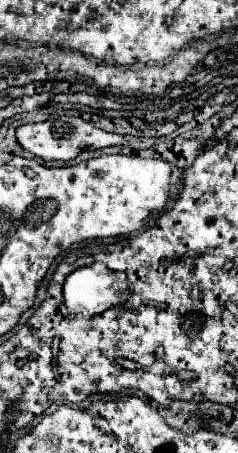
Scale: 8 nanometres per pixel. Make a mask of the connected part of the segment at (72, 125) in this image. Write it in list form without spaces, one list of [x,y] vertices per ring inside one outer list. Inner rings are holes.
[[[60,117],[54,121],[44,121],[44,123],[28,123],[16,129],[18,143],[30,151],[32,155],[44,159],[44,161],[68,161],[74,159],[78,153],[86,149],[104,149],[110,145],[124,145],[126,137],[116,135],[116,133],[106,133],[90,123],[86,123],[82,117]]]

